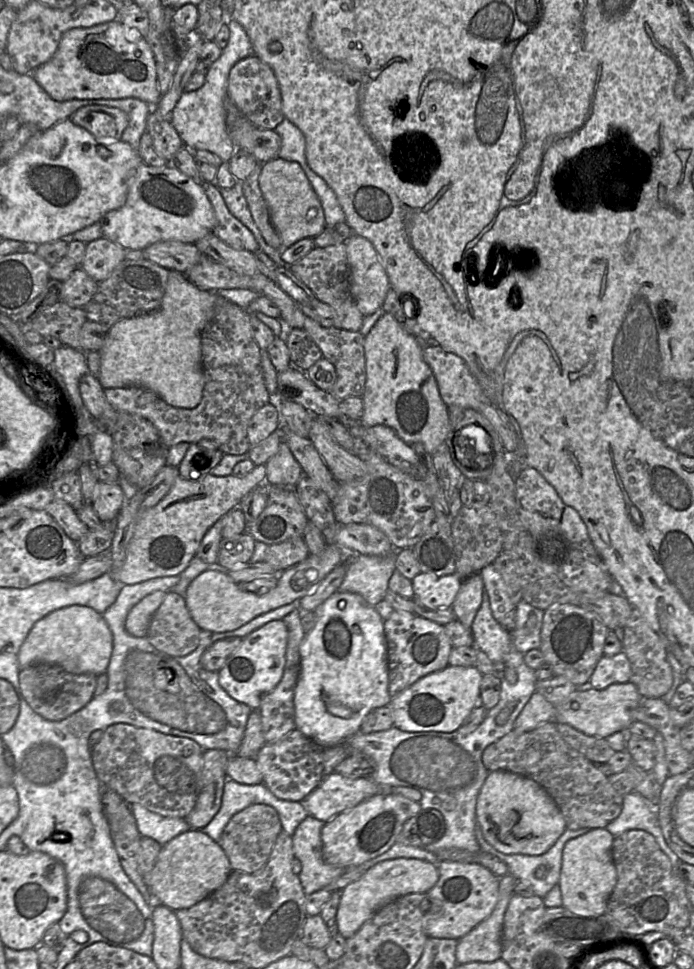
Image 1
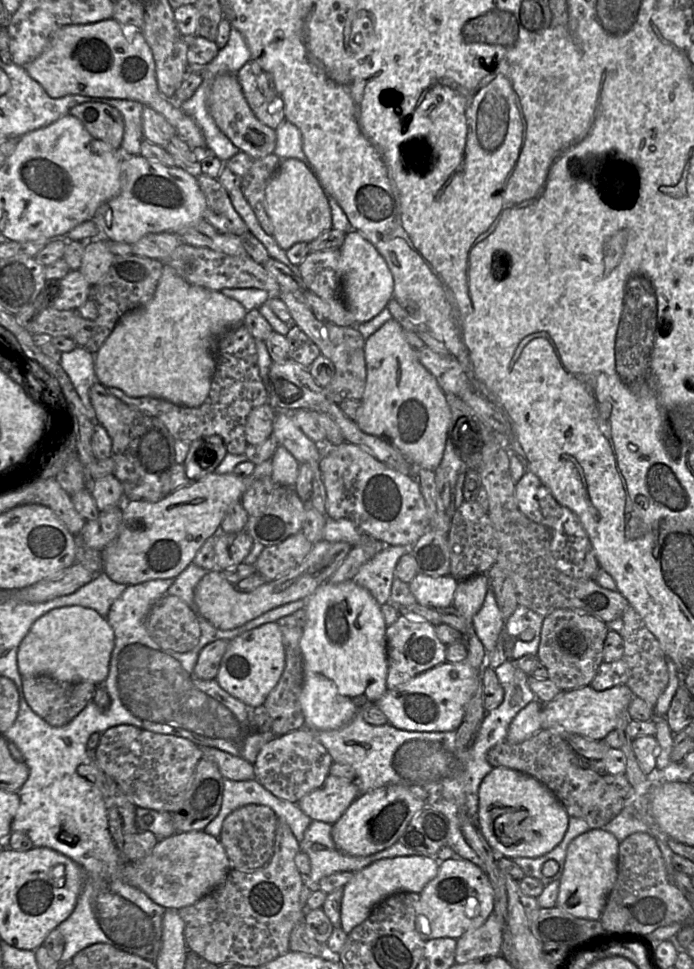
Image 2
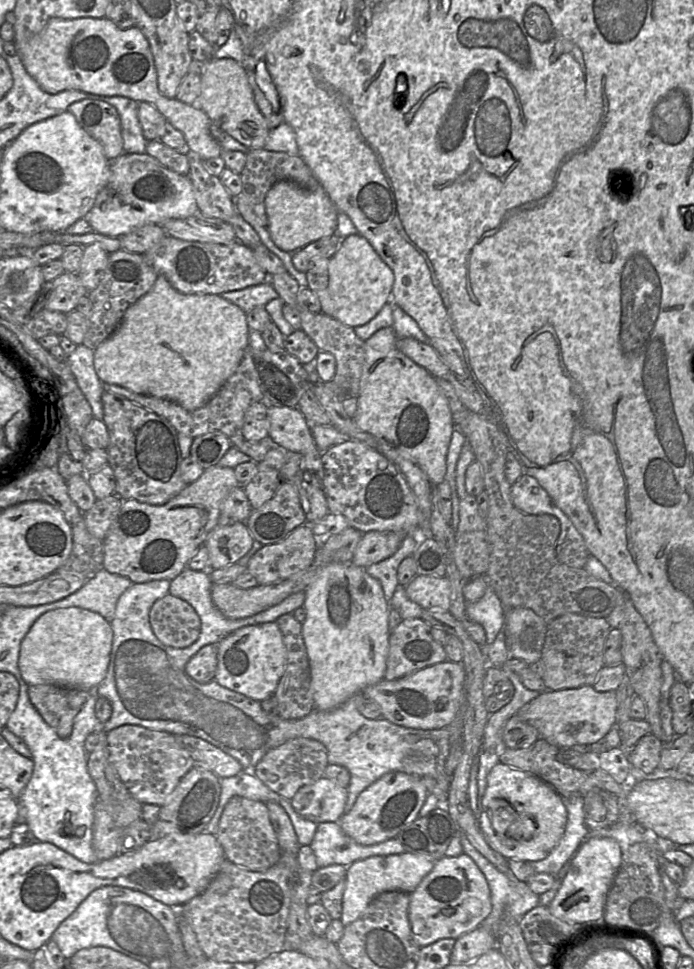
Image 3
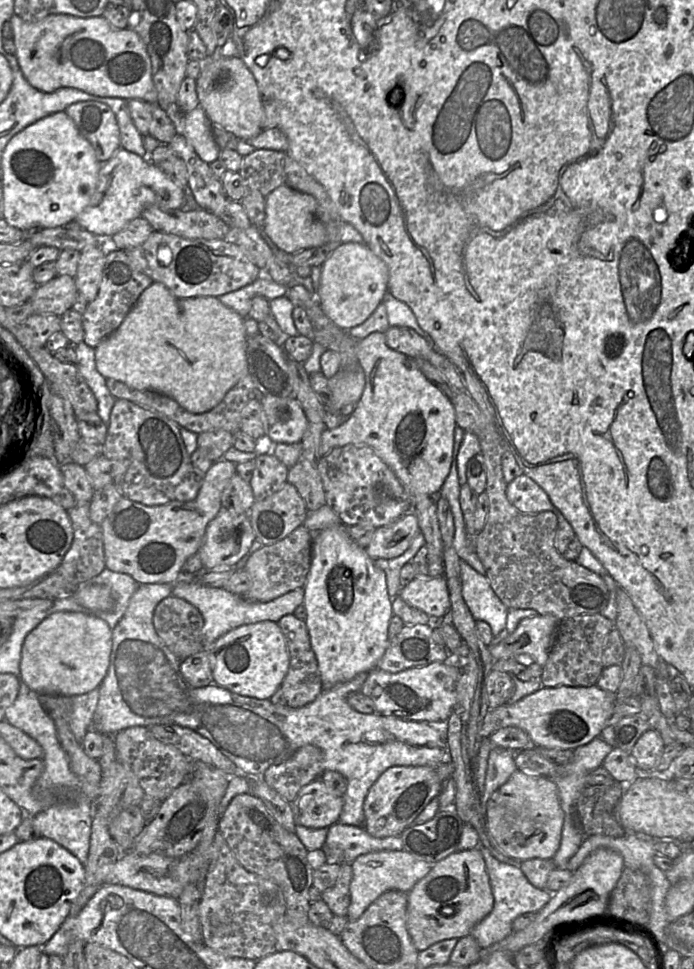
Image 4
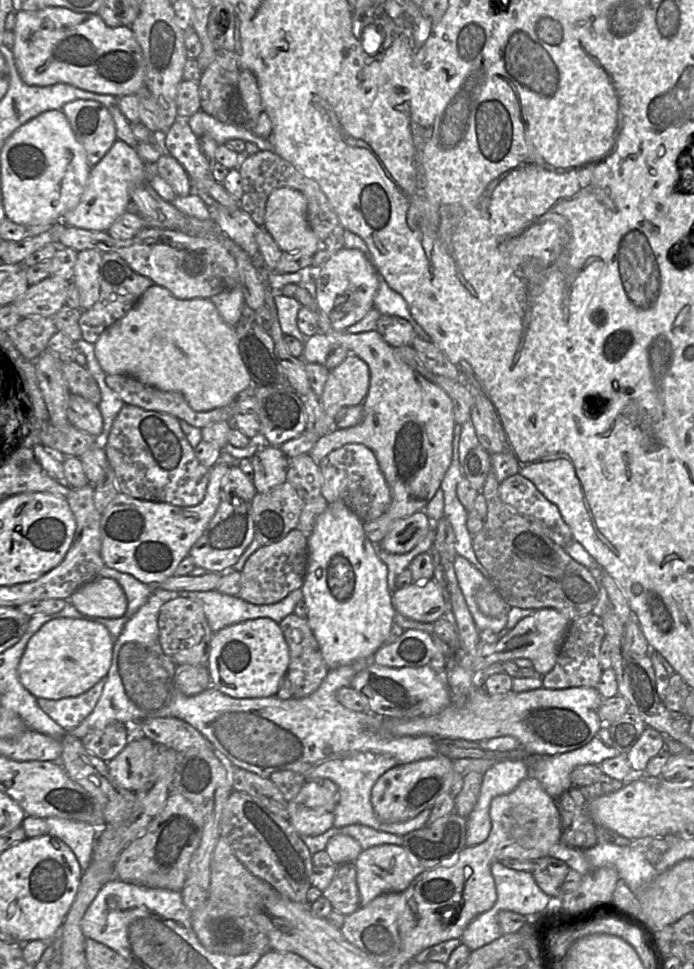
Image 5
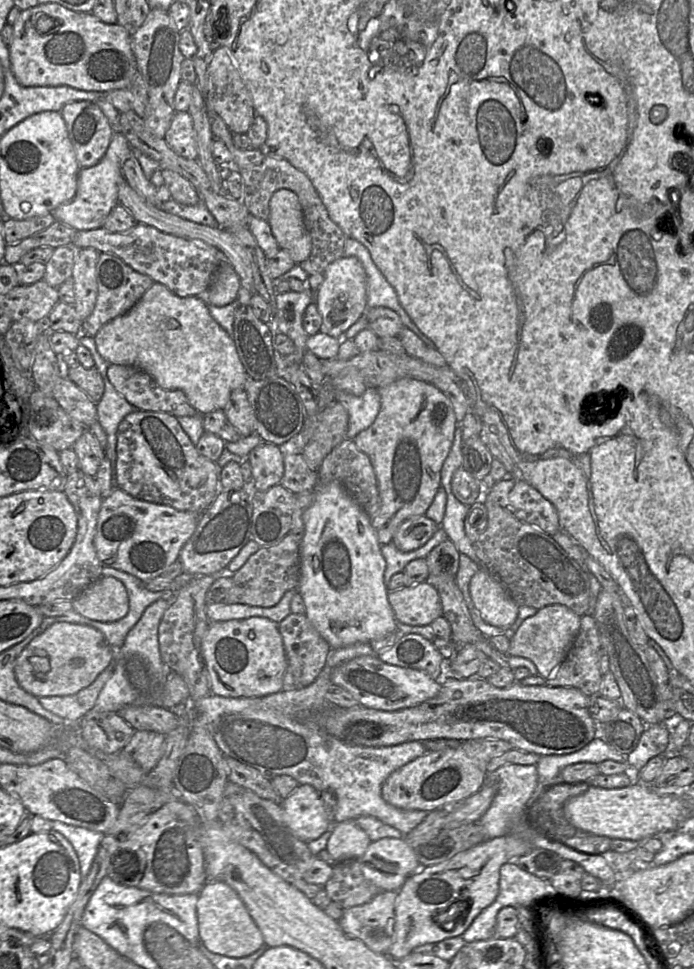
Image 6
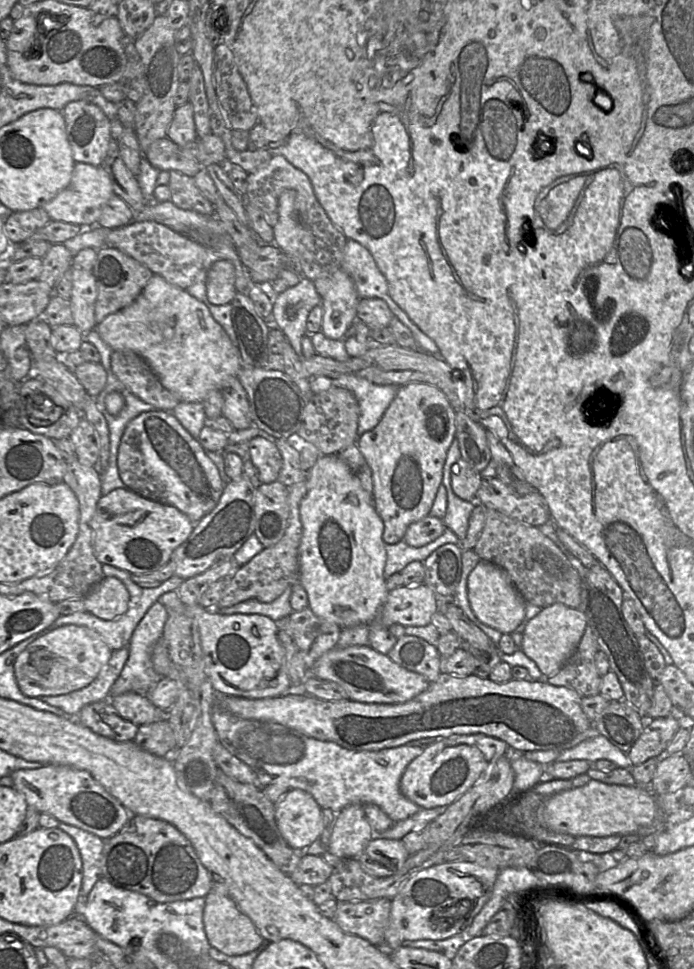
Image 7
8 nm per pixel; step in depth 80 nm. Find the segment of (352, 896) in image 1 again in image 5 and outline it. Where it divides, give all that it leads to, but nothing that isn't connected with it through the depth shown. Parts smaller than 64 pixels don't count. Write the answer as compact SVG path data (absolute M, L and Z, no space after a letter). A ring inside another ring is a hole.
M384 844L363 850L354 861L360 906L385 893L403 893L426 870L403 846Z

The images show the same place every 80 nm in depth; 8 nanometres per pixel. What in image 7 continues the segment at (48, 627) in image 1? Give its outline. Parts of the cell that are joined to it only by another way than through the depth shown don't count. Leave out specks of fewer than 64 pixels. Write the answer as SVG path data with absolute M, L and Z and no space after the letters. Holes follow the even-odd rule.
M65 625L29 644L16 658L14 675L20 691L28 697L65 695L89 685L108 662L112 652L94 631L77 625Z

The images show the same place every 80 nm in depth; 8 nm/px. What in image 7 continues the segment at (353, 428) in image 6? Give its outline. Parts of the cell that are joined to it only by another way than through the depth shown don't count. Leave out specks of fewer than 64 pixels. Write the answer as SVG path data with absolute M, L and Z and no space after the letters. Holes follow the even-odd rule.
M342 374L335 379L317 376L310 380L310 388L314 394L331 387L345 388L356 397L360 408L357 434L361 436L380 422L400 386L377 385L354 374Z

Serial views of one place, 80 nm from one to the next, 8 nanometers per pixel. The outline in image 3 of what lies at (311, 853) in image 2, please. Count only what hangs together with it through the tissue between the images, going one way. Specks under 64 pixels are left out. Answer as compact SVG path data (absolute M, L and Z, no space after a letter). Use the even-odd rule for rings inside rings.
M322 822L311 844L318 868L333 864L348 867L353 862L371 856L401 854L405 850L396 839L388 839L374 845L362 845L344 833L338 822Z

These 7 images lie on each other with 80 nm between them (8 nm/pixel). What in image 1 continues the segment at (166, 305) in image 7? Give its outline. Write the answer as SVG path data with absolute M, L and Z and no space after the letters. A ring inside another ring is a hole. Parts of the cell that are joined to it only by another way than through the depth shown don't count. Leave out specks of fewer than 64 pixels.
M170 270L160 307L147 314L139 314L116 322L108 331L100 353L98 380L104 389L142 387L151 390L167 404L175 408L194 409L203 396L205 384L201 334L215 314L218 295L196 287L178 271Z

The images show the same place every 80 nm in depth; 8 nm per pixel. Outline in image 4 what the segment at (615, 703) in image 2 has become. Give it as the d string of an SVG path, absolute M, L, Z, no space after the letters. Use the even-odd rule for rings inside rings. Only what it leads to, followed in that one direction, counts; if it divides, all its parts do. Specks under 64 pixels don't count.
M596 685L587 687L542 687L513 704L490 709L484 717L480 735L489 738L497 730L514 726L524 730L534 747L575 749L600 737L613 715L615 693Z

